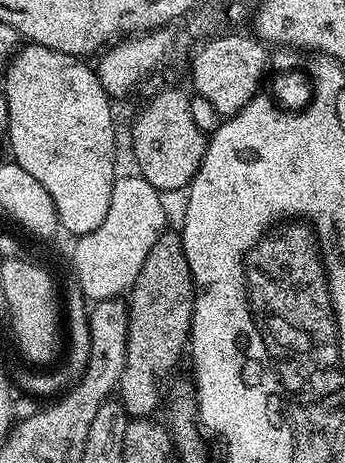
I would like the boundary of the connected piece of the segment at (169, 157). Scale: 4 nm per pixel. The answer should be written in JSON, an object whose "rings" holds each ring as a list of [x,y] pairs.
{"rings":[[[161,88],[138,110],[133,120],[129,140],[133,143],[136,171],[162,194],[188,189],[203,162],[207,136],[191,119],[189,97],[190,93],[181,88]]]}

